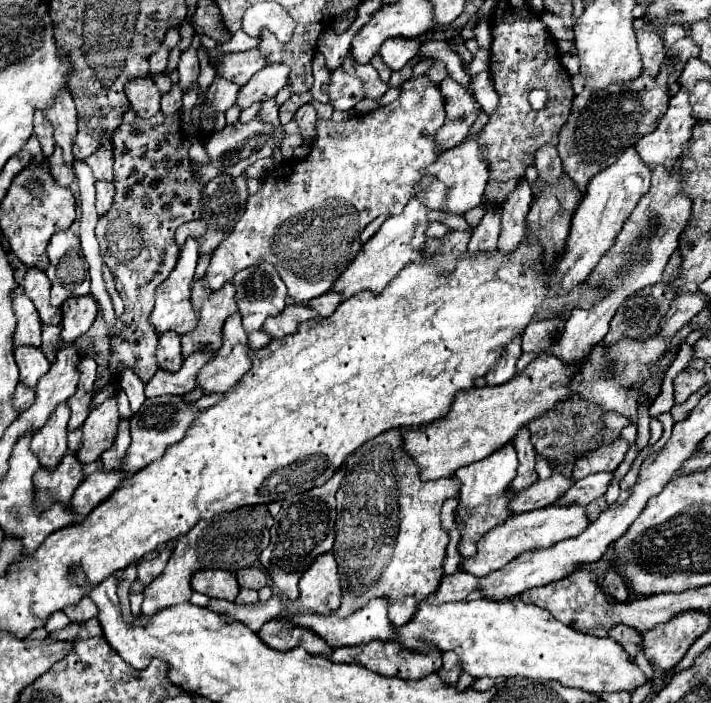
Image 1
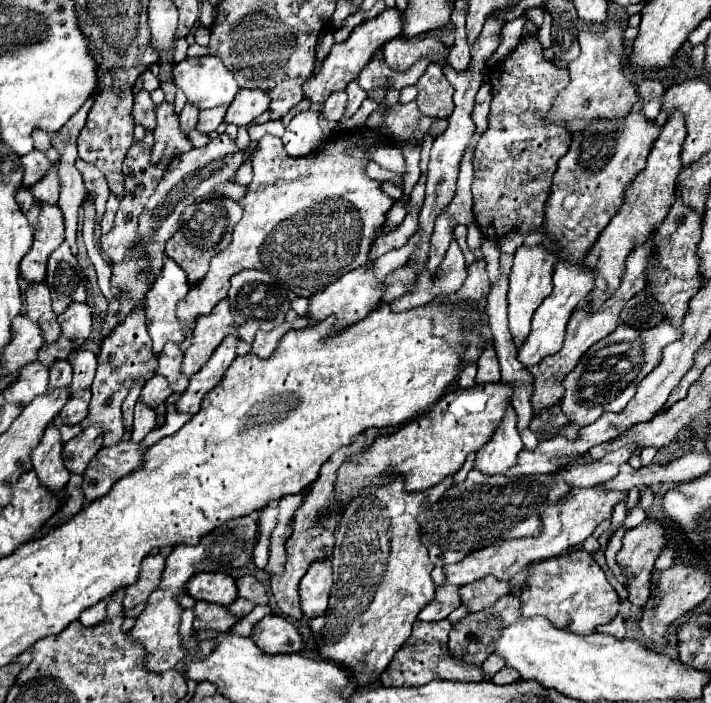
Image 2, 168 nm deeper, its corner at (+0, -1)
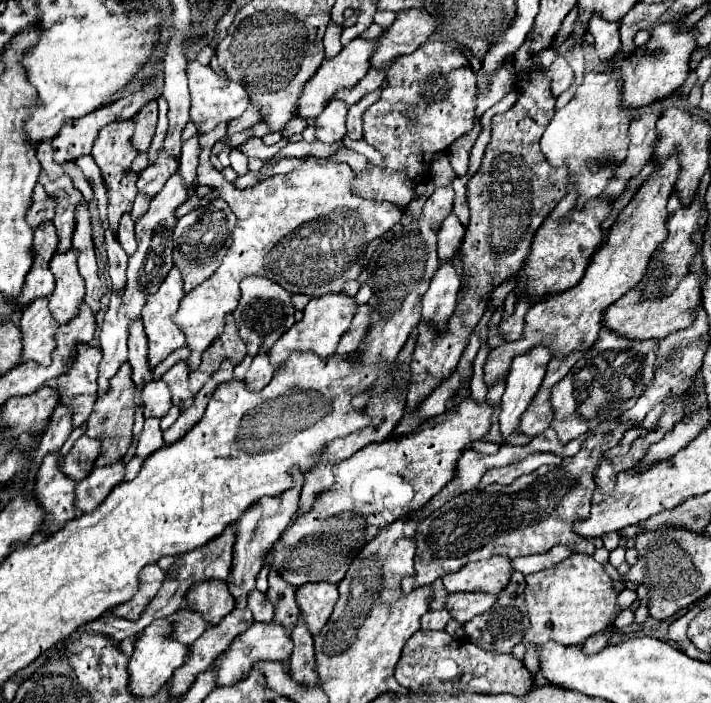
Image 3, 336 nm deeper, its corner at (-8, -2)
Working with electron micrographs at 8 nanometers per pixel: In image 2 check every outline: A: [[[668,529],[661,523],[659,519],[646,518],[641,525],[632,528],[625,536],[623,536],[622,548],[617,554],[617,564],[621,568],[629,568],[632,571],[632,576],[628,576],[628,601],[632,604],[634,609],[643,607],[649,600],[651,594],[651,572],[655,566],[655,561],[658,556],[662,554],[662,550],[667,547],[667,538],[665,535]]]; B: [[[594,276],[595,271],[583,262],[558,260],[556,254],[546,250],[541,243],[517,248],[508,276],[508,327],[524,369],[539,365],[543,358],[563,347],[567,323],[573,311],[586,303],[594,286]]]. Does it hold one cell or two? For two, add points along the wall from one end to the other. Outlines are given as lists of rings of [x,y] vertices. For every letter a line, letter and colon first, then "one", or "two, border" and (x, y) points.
A: one
B: two, border (558, 260), (553, 266), (552, 289), (536, 308), (531, 319), (528, 336), (518, 347)

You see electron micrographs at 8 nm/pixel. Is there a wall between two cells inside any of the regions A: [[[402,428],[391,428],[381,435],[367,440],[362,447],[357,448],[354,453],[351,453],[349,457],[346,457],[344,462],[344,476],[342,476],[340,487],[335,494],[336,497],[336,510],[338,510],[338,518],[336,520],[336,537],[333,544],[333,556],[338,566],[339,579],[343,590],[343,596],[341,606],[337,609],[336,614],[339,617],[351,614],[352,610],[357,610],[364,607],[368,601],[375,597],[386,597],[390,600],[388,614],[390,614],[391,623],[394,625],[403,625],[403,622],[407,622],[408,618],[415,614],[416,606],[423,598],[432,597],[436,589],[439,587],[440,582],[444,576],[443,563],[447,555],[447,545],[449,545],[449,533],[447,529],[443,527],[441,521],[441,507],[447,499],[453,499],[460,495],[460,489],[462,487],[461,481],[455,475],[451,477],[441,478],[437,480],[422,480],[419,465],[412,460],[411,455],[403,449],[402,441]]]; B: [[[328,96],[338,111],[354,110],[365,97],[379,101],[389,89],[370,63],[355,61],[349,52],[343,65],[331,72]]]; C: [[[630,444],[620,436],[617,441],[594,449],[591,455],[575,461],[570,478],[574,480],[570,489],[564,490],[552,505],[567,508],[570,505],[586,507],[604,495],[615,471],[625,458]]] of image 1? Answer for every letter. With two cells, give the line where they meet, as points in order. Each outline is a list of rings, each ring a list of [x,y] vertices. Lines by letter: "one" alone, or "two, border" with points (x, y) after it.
A: one
B: two, border (341, 66), (347, 72), (354, 73), (362, 80), (365, 96)
C: two, border (611, 472), (594, 472), (574, 480)

